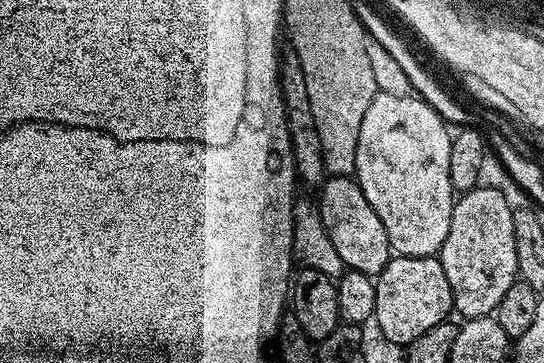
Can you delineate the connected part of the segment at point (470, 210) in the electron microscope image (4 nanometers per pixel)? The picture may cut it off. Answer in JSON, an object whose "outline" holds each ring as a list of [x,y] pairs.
{"outline":[[[487,183],[470,189],[468,193],[458,194],[455,198],[453,215],[449,219],[449,235],[445,235],[445,243],[439,248],[437,256],[441,267],[445,267],[445,279],[449,279],[453,295],[453,309],[456,314],[460,313],[460,318],[492,316],[505,291],[509,291],[509,287],[513,287],[519,277],[512,208],[512,202],[501,190],[493,189]]]}

